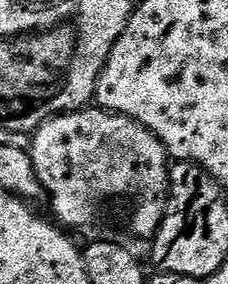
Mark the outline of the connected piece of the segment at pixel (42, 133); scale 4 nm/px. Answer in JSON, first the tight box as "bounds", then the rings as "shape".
{"bounds":[29,108,172,240],"shape":[[[101,108],[71,110],[69,114],[58,114],[39,126],[32,135],[29,152],[45,197],[50,197],[53,217],[63,227],[86,226],[93,218],[108,213],[113,206],[122,205],[130,209],[130,230],[136,237],[150,240],[157,234],[170,198],[172,159],[161,140],[144,128],[144,124]]]}

